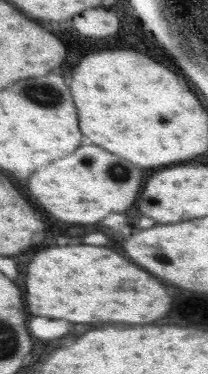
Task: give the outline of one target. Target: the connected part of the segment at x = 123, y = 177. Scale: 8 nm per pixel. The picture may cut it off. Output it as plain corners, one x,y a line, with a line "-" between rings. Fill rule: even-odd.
94,144
76,148
74,154
68,154
34,172
26,182
26,188
36,204
42,206
44,212
68,224
94,224
110,212
126,212
134,204
140,186
140,168

